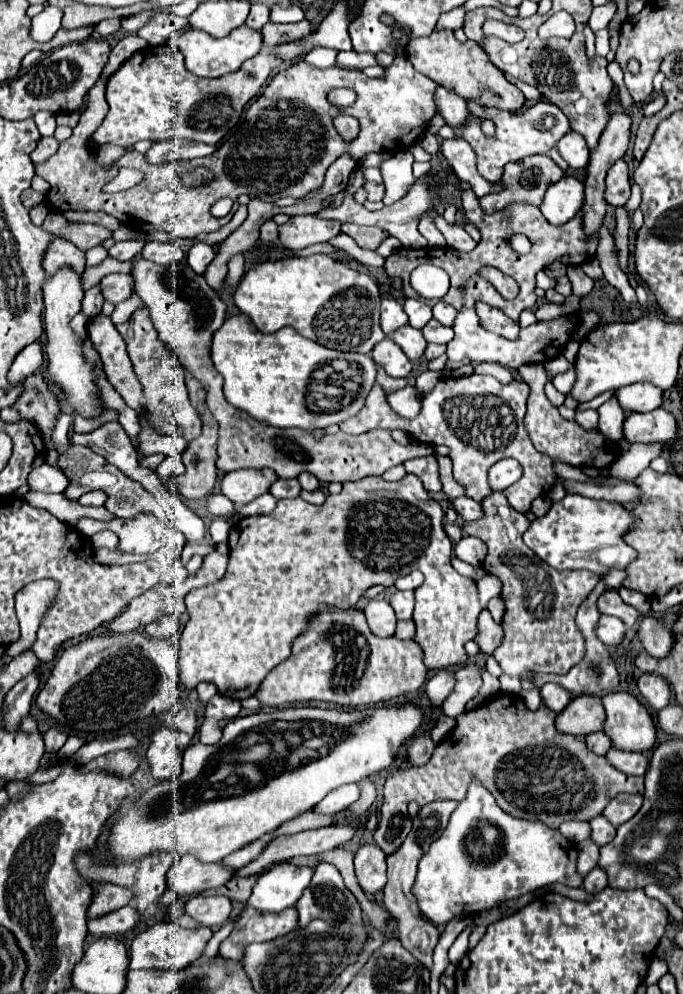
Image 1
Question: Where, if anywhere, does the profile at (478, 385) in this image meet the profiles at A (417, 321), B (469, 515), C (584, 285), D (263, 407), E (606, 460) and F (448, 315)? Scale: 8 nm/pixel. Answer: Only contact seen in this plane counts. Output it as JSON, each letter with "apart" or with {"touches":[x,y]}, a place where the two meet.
{"A":"apart","B":{"touches":[472,499]},"C":"apart","D":{"touches":[361,407]},"E":{"touches":[524,422]},"F":"apart"}

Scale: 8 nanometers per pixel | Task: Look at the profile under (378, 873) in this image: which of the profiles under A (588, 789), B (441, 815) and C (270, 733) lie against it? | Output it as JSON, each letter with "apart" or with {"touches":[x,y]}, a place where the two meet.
{"A":{"touches":[381,849]},"B":{"touches":[385,873]},"C":"apart"}

